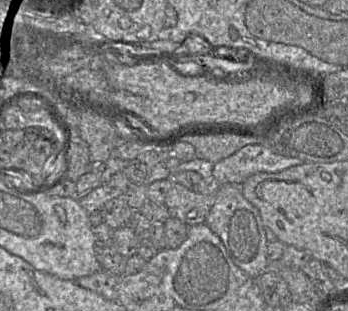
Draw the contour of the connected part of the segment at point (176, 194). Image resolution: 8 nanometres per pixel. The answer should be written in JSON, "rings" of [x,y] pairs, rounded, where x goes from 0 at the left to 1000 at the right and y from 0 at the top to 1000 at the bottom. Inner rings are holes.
{"rings":[[[497,588],[471,656],[489,698],[506,701],[537,727],[589,717],[615,656],[615,608],[601,621],[563,621],[514,588]]]}

